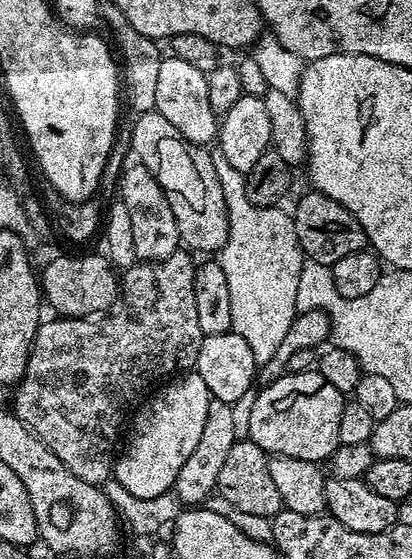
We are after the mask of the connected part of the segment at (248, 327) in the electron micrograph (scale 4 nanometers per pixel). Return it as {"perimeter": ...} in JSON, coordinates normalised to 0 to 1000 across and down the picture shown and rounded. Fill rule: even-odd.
{"perimeter":[[[532,272],[515,284],[522,309],[532,317],[532,331],[539,333],[541,352],[549,358],[551,431],[529,453],[529,469],[539,474],[549,503],[556,504],[563,592],[607,617],[624,651],[636,653],[665,635],[723,562],[718,549],[726,494],[743,458],[723,431],[706,383],[697,376],[684,377],[689,374],[677,369],[617,367],[604,347],[597,345],[595,308],[563,301]]]}

